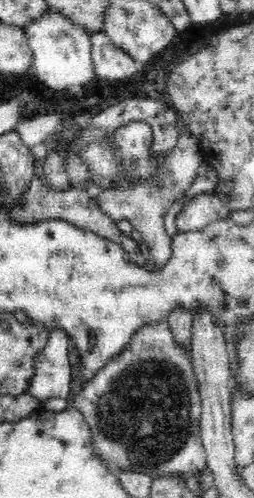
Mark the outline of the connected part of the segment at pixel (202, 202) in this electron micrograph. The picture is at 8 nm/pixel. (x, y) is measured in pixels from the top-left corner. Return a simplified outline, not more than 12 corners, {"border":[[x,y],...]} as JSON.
{"border":[[215,192],[197,194],[176,219],[178,232],[229,219]]}

